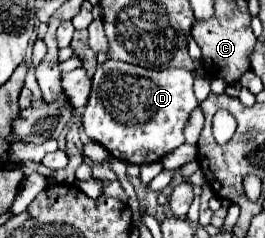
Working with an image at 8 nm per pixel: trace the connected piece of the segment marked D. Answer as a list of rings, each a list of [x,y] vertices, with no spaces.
[[[108,58],[104,64],[98,64],[96,68],[96,74],[92,78],[92,92],[90,92],[90,98],[88,98],[88,104],[84,108],[84,114],[82,114],[82,126],[84,126],[84,132],[88,134],[90,140],[102,144],[114,158],[122,160],[122,162],[128,162],[128,164],[150,164],[150,162],[158,162],[162,156],[166,156],[168,152],[172,152],[174,148],[178,148],[180,144],[184,144],[184,126],[188,124],[188,118],[190,118],[190,112],[194,112],[198,108],[198,100],[192,92],[192,72],[184,70],[184,68],[172,68],[172,70],[146,70],[146,68],[140,68],[140,66],[134,66],[134,64],[128,64],[128,62],[120,62],[120,60],[112,60]]]

